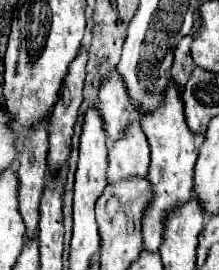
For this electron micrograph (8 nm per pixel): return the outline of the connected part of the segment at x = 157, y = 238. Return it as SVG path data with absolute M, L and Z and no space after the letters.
M172 85L166 91L166 101L162 105L162 109L148 113L140 125L142 131L148 137L150 149L152 149L152 163L150 163L150 173L148 173L148 181L150 181L150 189L152 189L152 199L144 211L142 217L142 237L144 237L144 251L150 253L158 253L160 245L164 243L164 223L166 217L180 205L188 203L190 197L190 181L194 175L194 163L196 163L196 149L194 149L194 135L190 133L186 119L184 119L184 103L182 97L178 93L178 87Z

